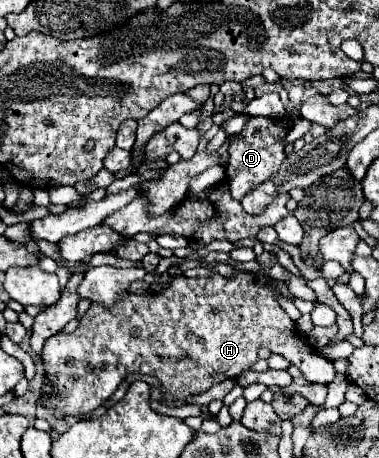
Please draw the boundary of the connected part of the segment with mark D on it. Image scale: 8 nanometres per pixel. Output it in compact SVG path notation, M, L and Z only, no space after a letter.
M252 116L246 128L240 132L240 138L232 142L230 160L226 166L226 178L230 180L230 192L236 200L242 200L252 188L264 184L266 180L272 180L278 174L278 168L286 158L284 142L282 142L282 138L286 136L284 130L286 128L276 120Z

